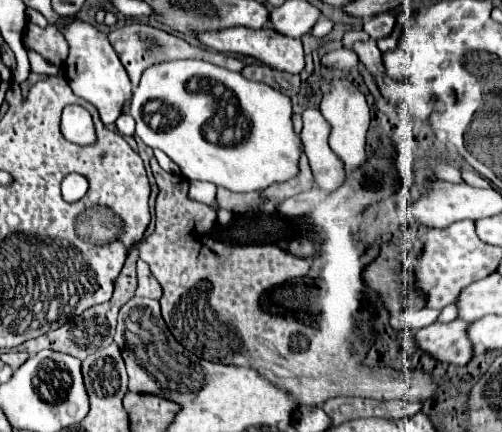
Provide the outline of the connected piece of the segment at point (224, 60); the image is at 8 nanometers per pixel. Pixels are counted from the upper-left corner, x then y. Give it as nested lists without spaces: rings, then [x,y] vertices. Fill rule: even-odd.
[[[130,23],[130,25],[124,25],[122,29],[116,29],[108,35],[110,39],[110,45],[116,49],[122,65],[126,67],[130,79],[132,79],[132,85],[138,85],[140,81],[140,75],[146,67],[154,65],[154,63],[162,63],[162,61],[172,61],[172,59],[202,59],[202,61],[208,61],[208,63],[214,63],[218,67],[224,67],[228,71],[240,71],[244,65],[242,61],[234,59],[234,57],[228,57],[228,55],[222,55],[222,53],[216,53],[216,51],[210,51],[210,49],[202,49],[202,47],[194,47],[190,45],[188,41],[176,37],[176,35],[170,35],[162,29],[156,29],[152,25],[144,25],[144,23]]]

